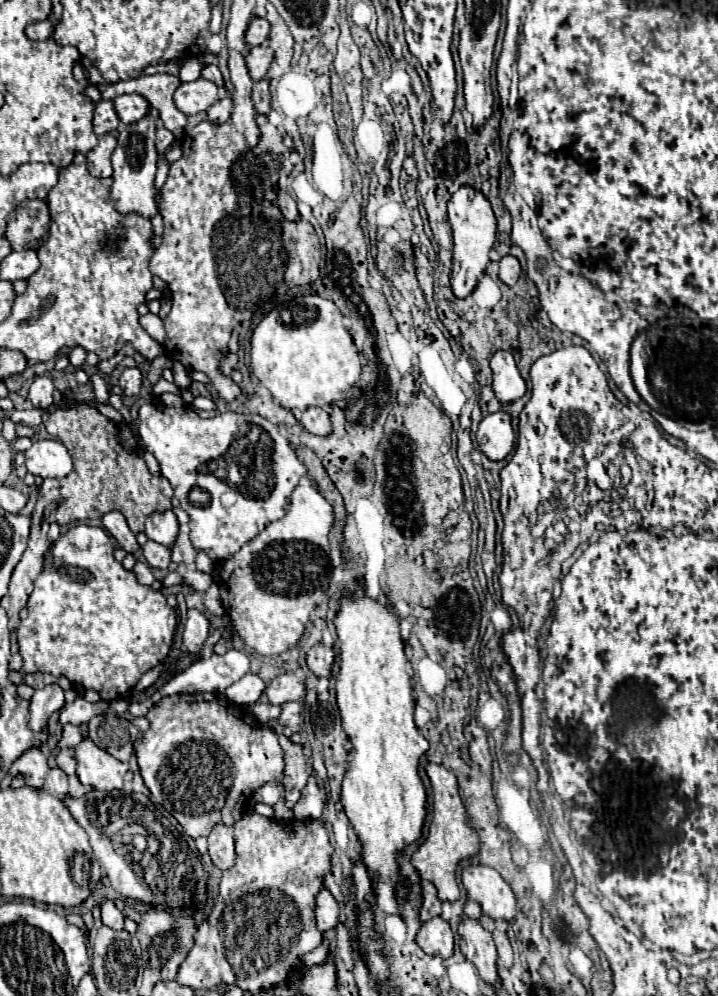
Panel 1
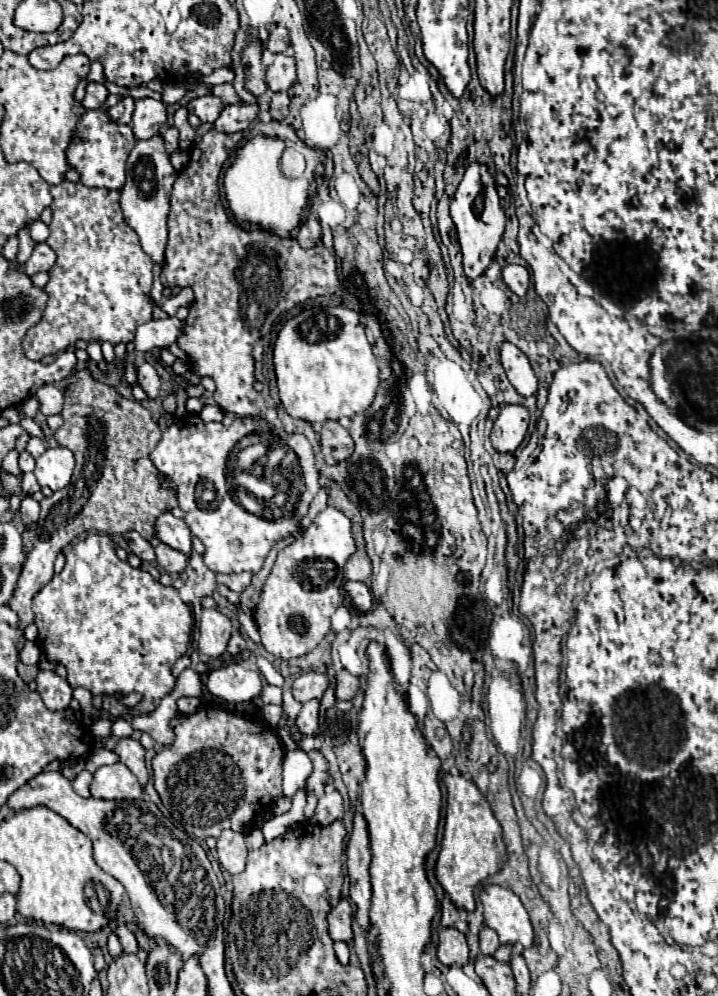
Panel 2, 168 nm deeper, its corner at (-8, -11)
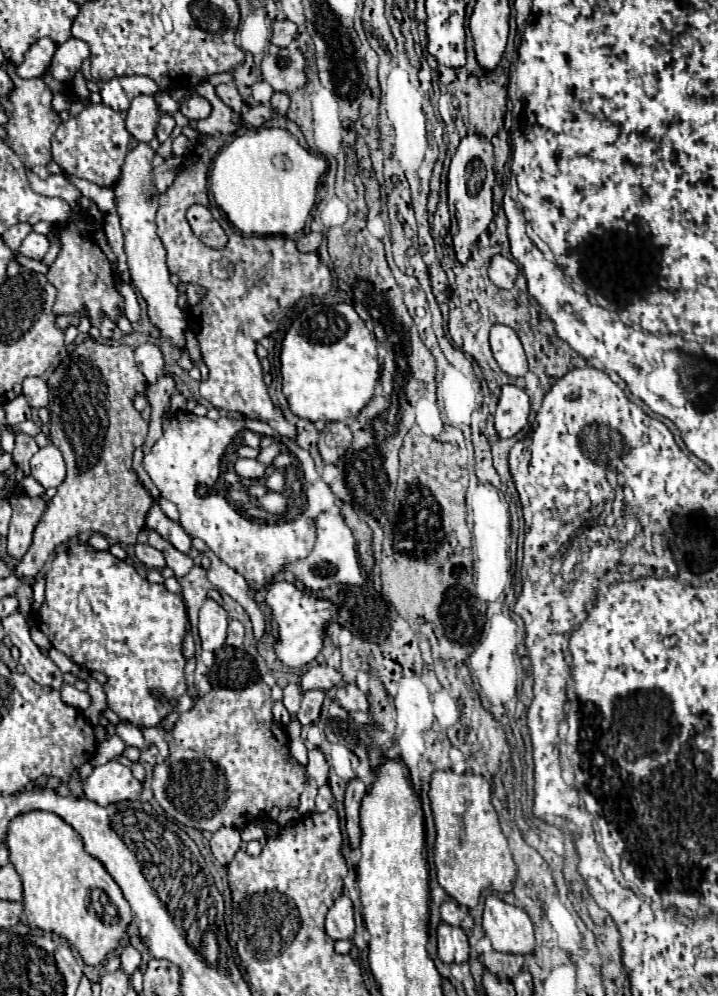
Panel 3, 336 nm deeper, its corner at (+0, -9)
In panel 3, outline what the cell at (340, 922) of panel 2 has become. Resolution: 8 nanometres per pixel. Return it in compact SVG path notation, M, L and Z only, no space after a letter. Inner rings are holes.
M342 895L334 901L326 917L326 933L332 939L352 939L354 937L354 907L352 901Z

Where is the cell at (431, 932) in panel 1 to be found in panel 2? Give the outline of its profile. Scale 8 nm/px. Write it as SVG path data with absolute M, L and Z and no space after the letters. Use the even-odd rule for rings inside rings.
M452 927L442 929L436 957L442 965L464 967L468 963L468 945L466 945L464 935Z

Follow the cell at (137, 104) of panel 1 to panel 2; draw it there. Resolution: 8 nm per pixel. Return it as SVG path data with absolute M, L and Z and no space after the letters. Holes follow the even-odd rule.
M144 97L134 103L132 113L132 131L136 139L152 139L158 135L158 129L166 123L166 107L162 101Z

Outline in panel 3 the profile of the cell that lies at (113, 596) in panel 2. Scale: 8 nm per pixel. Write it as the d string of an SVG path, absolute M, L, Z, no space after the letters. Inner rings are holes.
M60 551L46 573L46 599L38 611L40 631L50 639L52 647L68 655L76 665L104 673L108 677L104 683L108 707L122 721L138 727L162 725L186 693L186 657L182 655L186 625L186 605L180 595L170 593L164 585L148 583L132 565L116 559L110 551L82 553L82 557L66 557L66 551Z

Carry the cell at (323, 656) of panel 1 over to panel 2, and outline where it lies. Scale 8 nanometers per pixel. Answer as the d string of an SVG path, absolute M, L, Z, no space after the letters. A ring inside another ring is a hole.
M340 669L336 673L336 699L338 701L342 701L342 699L350 701L358 693L358 687L360 687L358 677L348 673L346 669Z

